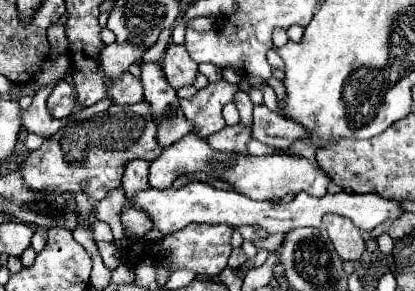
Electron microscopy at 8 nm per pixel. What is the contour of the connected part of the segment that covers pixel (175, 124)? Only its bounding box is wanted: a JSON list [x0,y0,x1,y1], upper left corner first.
[141,63,193,147]

